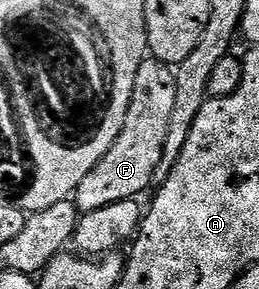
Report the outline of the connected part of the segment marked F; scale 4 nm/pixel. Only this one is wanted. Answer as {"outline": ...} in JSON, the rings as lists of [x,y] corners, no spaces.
{"outline":[[[156,59],[141,62],[135,71],[135,87],[131,103],[127,107],[127,119],[107,155],[95,163],[95,167],[79,183],[75,204],[82,214],[99,211],[99,207],[111,207],[111,203],[140,198],[145,188],[153,185],[155,167],[163,159],[163,143],[167,143],[167,127],[171,127],[171,111],[175,111],[175,87],[177,75],[174,66]]]}

